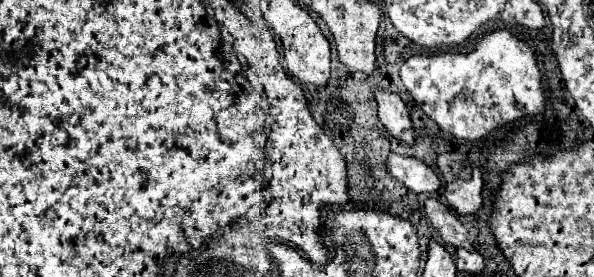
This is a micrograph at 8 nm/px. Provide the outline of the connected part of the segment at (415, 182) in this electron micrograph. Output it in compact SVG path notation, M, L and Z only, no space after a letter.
M388 154L386 168L396 180L400 180L408 190L412 190L416 194L422 194L422 192L432 194L440 188L440 180L434 174L434 170L418 158Z

